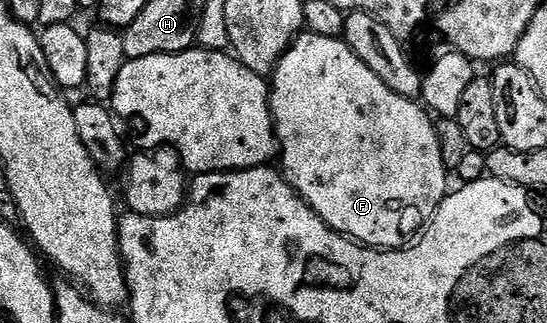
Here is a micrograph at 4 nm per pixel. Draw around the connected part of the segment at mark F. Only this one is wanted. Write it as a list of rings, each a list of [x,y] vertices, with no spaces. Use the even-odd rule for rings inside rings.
[[[311,33],[301,34],[276,64],[276,69],[270,76],[270,102],[272,104],[272,121],[276,125],[278,151],[282,159],[284,155],[284,167],[282,166],[284,178],[311,205],[314,213],[318,213],[318,217],[322,217],[322,221],[326,221],[329,229],[338,232],[339,235],[347,235],[349,239],[355,239],[356,242],[373,249],[403,248],[421,234],[421,231],[427,226],[428,220],[432,218],[432,214],[438,209],[438,205],[444,200],[444,196],[449,194],[448,175],[450,179],[450,169],[442,161],[442,149],[438,145],[438,133],[433,116],[417,100],[407,99],[394,93],[394,89],[385,85],[349,49],[343,38],[331,39]]]

